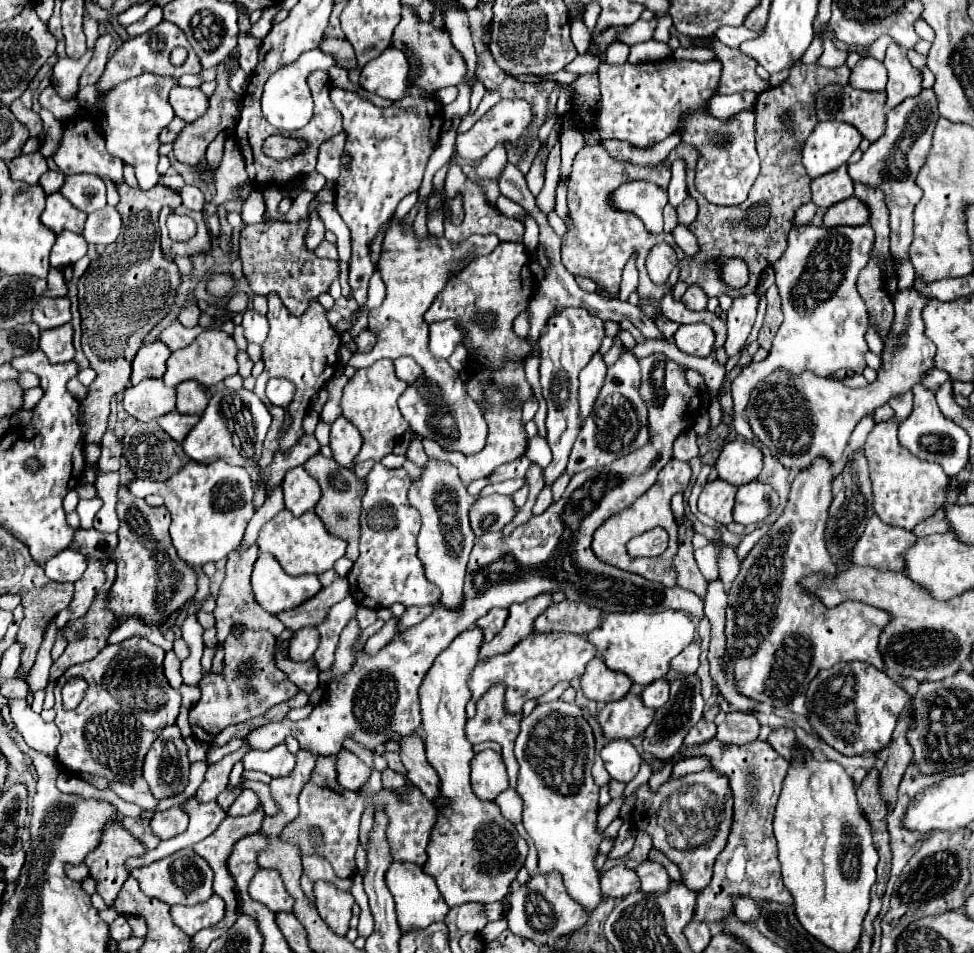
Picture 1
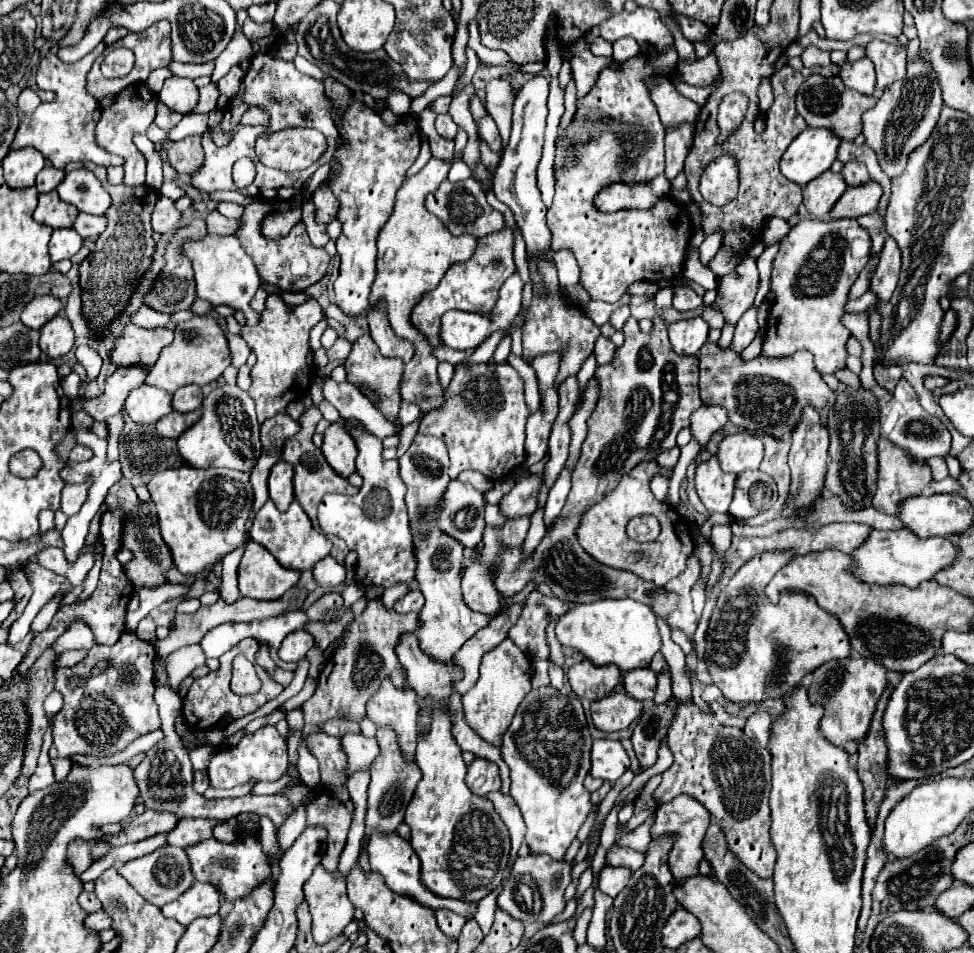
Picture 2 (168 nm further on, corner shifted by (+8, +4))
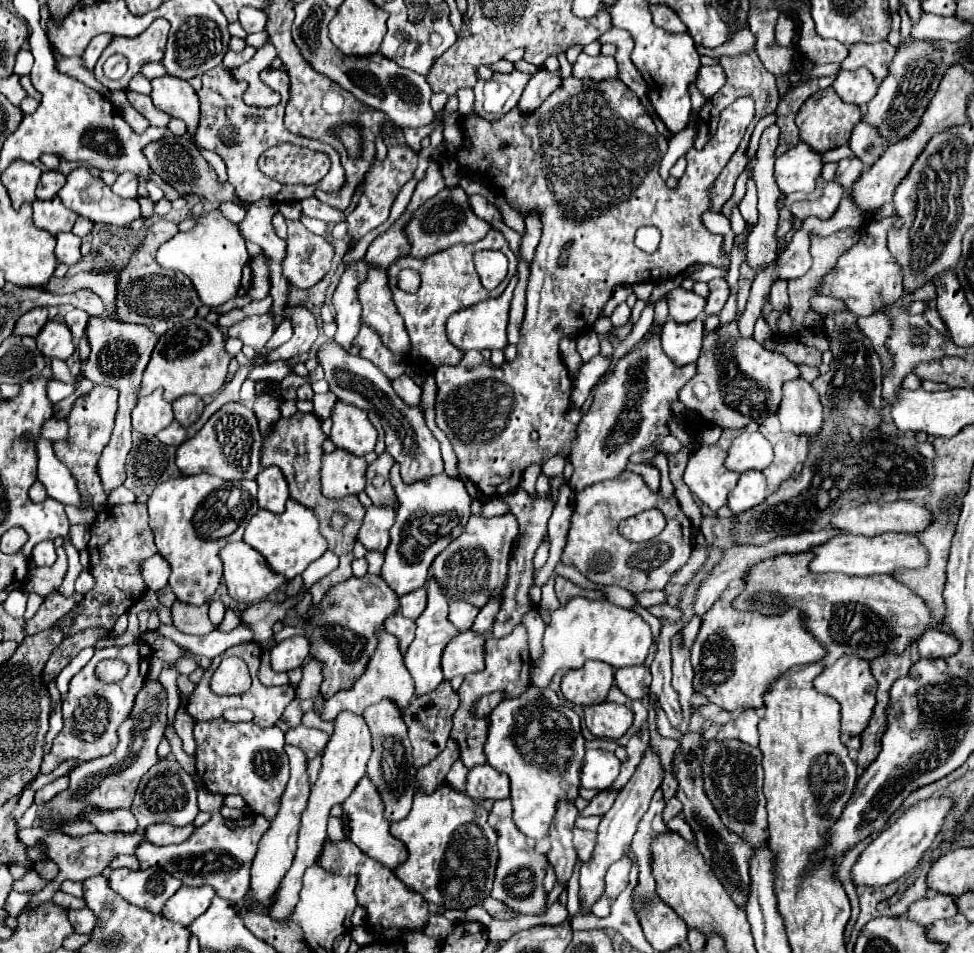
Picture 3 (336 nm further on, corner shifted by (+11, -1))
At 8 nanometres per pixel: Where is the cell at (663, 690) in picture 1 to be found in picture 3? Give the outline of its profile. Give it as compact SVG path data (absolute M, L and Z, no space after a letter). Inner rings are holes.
M628 666L620 668L614 674L616 686L630 698L630 700L642 700L650 694L650 684L652 684L652 674L650 670L642 666Z

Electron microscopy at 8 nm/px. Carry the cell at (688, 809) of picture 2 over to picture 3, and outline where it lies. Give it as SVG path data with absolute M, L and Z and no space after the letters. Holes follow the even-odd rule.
M672 798L666 802L664 806L664 822L670 822L674 816L680 816L680 800L678 798Z

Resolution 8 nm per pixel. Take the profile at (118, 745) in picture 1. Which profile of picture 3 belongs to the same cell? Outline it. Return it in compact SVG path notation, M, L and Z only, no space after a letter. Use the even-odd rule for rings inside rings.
M138 640L138 644L128 644L122 648L104 648L96 650L92 660L70 680L70 690L62 702L62 716L64 716L64 728L62 732L54 738L52 752L44 758L40 772L50 774L60 762L68 758L78 758L80 762L88 762L100 756L110 754L116 744L118 744L118 726L128 718L132 712L132 702L136 700L136 694L144 688L146 674L150 668L150 658L152 658L152 648L144 642ZM102 658L122 658L128 662L128 674L122 682L118 684L102 684L94 678L94 666Z

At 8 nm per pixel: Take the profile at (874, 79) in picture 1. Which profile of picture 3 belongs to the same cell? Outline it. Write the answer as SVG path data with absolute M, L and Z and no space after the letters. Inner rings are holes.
M864 68L840 70L832 86L844 102L858 104L858 106L866 106L874 98L876 88L878 88L878 84L872 78L872 72Z

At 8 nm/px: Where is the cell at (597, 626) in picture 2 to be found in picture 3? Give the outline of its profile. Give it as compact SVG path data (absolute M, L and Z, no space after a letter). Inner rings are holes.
M572 598L566 606L560 606L552 612L552 620L544 632L544 654L534 664L532 684L547 687L556 670L580 668L588 660L600 660L612 668L644 664L648 650L652 646L650 626L642 620L640 614L620 608L608 600L588 600Z

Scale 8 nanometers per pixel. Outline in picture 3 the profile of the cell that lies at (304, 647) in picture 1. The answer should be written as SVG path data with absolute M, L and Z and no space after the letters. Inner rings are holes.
M304 636L286 638L278 644L274 644L274 648L270 650L272 668L276 672L294 670L302 664L302 660L308 656L308 652L310 652L310 642Z

